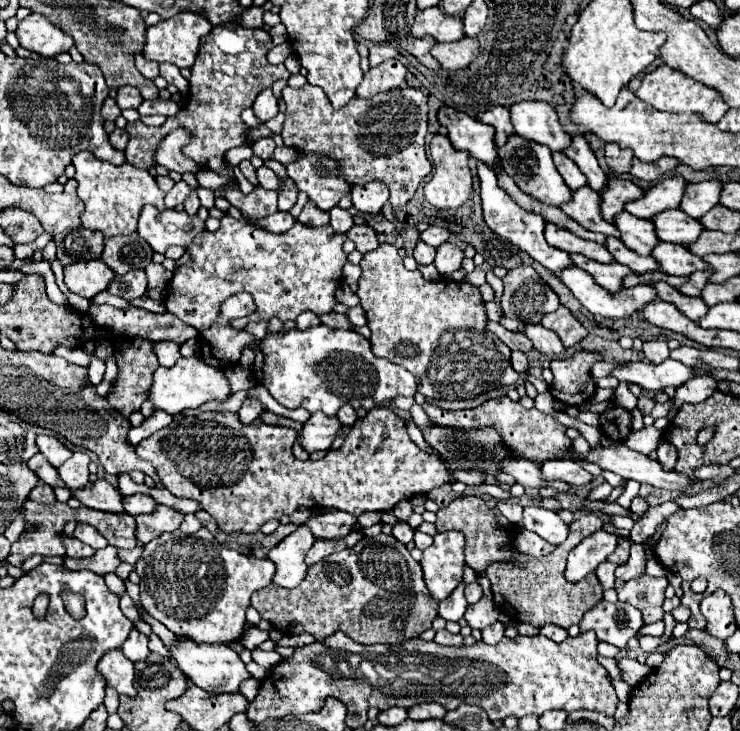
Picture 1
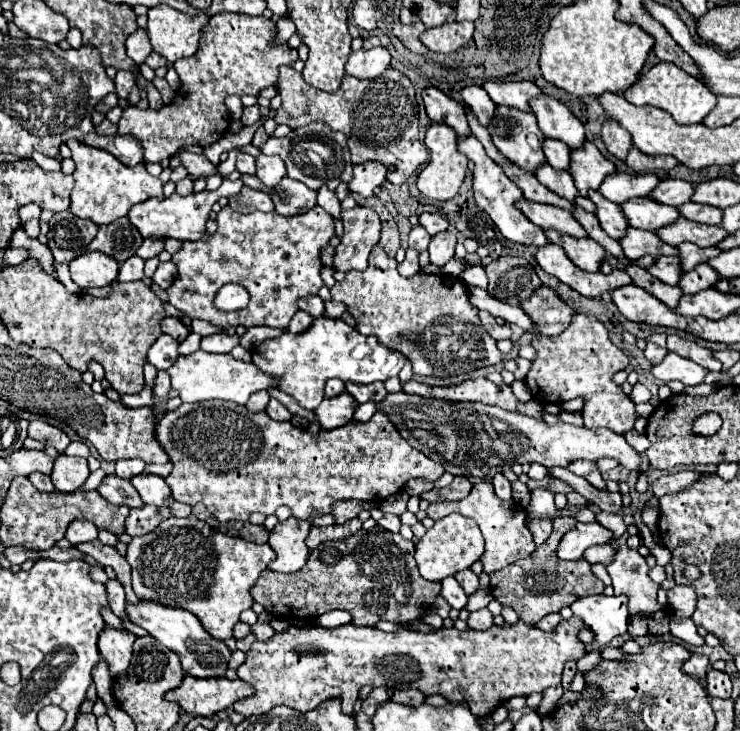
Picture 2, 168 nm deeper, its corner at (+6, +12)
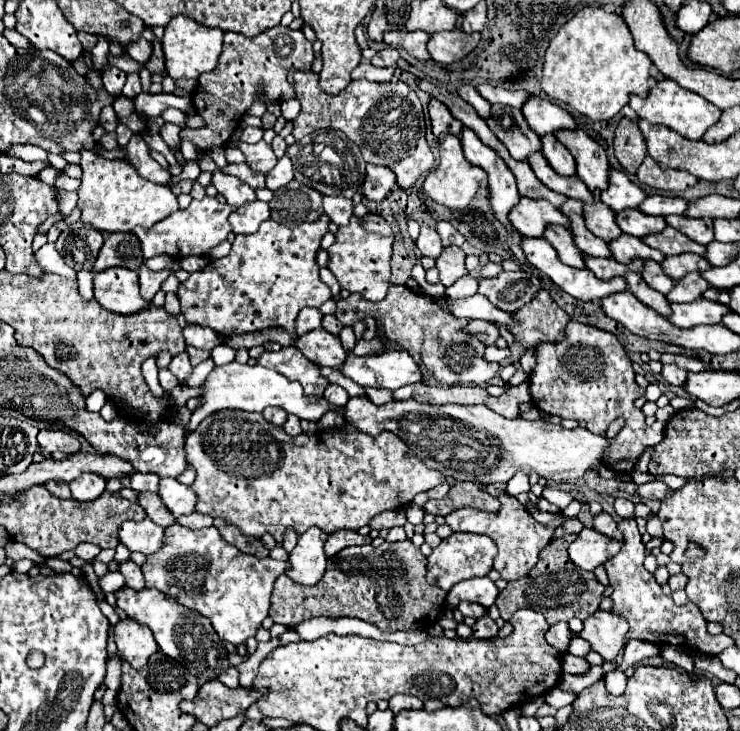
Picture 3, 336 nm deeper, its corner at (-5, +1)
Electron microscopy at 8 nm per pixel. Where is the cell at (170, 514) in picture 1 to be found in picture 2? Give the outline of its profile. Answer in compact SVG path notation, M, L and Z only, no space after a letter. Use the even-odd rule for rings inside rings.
M144 506L144 508L130 508L130 514L126 518L126 534L128 536L144 536L152 532L162 520L170 516L168 508L160 506Z

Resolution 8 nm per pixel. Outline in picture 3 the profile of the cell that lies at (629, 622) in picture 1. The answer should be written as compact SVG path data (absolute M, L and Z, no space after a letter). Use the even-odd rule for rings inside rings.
M595 611L583 625L579 637L587 639L605 661L615 661L619 651L625 647L627 621L617 619L613 611Z

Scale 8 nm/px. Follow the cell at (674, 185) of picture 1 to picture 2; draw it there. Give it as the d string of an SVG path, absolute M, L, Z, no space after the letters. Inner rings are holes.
M616 170L604 180L598 188L598 192L608 198L614 204L622 204L636 196L648 196L652 192L652 186L656 186L660 180L654 174L628 174L622 170Z

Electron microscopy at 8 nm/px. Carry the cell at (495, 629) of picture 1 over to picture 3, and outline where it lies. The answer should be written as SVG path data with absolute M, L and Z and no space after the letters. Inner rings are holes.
M483 615L477 619L477 623L473 625L473 635L483 639L483 637L495 637L499 633L499 627L497 623L489 617L489 615Z

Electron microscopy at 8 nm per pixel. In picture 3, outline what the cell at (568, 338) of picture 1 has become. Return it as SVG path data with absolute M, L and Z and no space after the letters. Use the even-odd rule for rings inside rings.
M541 289L531 303L513 315L519 325L509 327L509 331L527 349L535 349L539 343L555 343L565 339L565 325L569 323L569 315L545 289Z

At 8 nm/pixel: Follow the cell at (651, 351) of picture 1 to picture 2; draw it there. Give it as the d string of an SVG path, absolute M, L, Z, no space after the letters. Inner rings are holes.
M648 344L646 350L644 350L644 356L646 356L646 360L648 360L650 364L660 364L666 354L668 354L668 350L666 350L666 348L660 348L660 346L656 346L656 344Z

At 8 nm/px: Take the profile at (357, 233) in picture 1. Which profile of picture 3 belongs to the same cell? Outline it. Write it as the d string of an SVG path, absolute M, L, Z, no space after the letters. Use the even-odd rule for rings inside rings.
M375 213L365 217L351 217L347 227L341 227L337 233L337 243L329 247L329 271L337 277L341 289L351 293L361 293L365 299L381 301L387 295L389 287L389 261L391 261L393 229L391 225Z

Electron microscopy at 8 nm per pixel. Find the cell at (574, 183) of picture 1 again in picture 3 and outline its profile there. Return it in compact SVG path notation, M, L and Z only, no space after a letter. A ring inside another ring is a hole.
M543 135L541 139L543 139L543 155L549 161L549 165L555 169L555 173L565 177L575 175L575 159L567 151L567 147L563 147L563 143L555 139L555 135Z

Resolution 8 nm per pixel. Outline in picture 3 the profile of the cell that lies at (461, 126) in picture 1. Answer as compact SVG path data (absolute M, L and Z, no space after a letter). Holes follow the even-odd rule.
M431 99L429 103L429 117L431 117L431 123L433 123L433 133L435 137L445 137L447 133L453 133L453 135L461 135L463 131L463 123L459 123L451 111L437 99Z

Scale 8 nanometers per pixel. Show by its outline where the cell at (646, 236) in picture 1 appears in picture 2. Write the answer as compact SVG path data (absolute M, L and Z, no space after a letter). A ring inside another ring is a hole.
M588 190L588 198L596 204L596 218L600 220L602 230L610 238L620 240L620 236L624 236L624 232L628 228L628 224L624 224L624 214L620 214L620 206L616 206L610 200L606 200L596 190Z

